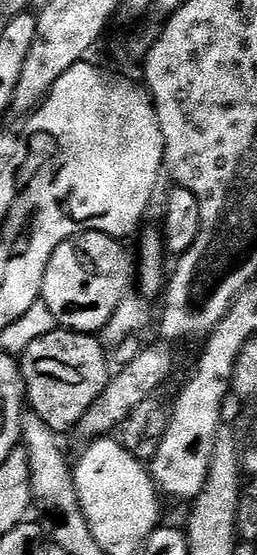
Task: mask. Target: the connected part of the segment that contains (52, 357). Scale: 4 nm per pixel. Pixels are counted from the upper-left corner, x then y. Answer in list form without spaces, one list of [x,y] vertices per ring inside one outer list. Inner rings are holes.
[[[57,326],[50,334],[34,338],[34,342],[30,342],[30,346],[26,346],[26,350],[20,353],[18,363],[20,376],[24,380],[27,403],[31,411],[36,412],[38,418],[46,422],[46,426],[50,426],[50,430],[58,434],[71,433],[90,406],[93,406],[99,395],[106,390],[110,379],[110,371],[108,372],[110,356],[104,351],[106,348],[99,335],[90,332],[71,332],[68,328]]]

